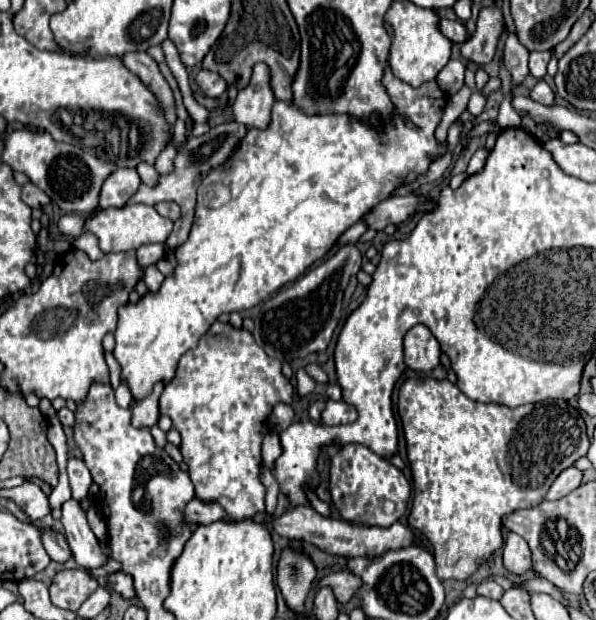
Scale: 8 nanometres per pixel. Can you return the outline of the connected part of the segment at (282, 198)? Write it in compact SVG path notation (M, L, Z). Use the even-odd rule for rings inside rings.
M390 67L384 69L384 75L382 75L382 85L386 87L392 103L394 103L394 113L390 119L382 121L380 127L374 127L374 125L368 125L368 123L362 123L350 115L306 115L302 113L298 107L294 107L292 103L284 103L284 101L276 101L274 107L272 107L272 121L270 121L270 127L268 129L250 129L246 133L246 137L242 139L240 147L232 153L232 157L216 167L198 187L198 205L196 205L196 219L194 219L194 225L192 225L192 231L190 231L190 237L188 241L178 247L176 251L176 259L178 259L178 267L174 271L172 277L166 277L160 291L158 293L148 293L146 297L142 297L136 305L128 303L124 307L120 307L118 311L118 327L114 331L114 337L116 337L116 349L114 349L114 357L118 359L120 367L122 367L122 379L128 381L128 387L134 395L134 399L142 399L144 395L148 395L148 391L152 391L154 383L156 381L164 381L168 383L172 377L174 377L174 371L176 371L176 365L178 365L178 359L190 351L192 347L198 345L200 337L210 329L210 325L218 319L218 315L222 313L232 313L232 311L244 311L244 309L252 309L254 305L258 305L260 301L268 299L272 293L276 293L280 287L296 281L300 275L304 275L304 271L316 261L316 259L322 259L330 249L332 245L336 243L336 239L348 229L352 227L356 221L360 221L364 217L364 213L368 213L374 205L378 205L380 201L392 197L392 193L400 187L400 185L406 185L406 183L412 183L418 175L426 173L428 171L428 165L442 157L448 149L448 143L444 141L442 145L436 141L436 127L442 119L442 111L446 109L446 103L448 103L448 95L438 87L436 81L428 81L428 83L422 83L420 87L410 87L408 83L396 79L390 71ZM406 121L412 123L412 127L406 125Z

